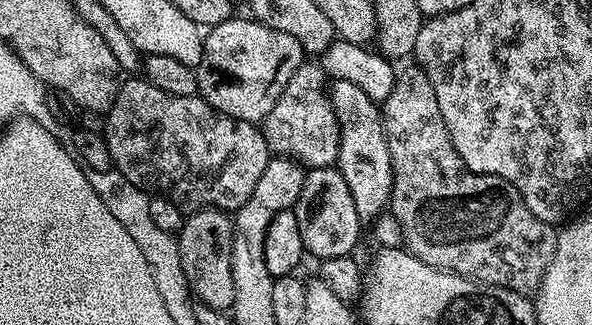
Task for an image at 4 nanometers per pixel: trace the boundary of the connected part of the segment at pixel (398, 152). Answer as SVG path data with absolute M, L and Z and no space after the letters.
M410 66L400 69L395 86L391 86L391 94L387 94L380 109L393 167L391 213L402 228L404 247L419 258L419 262L427 262L427 266L453 272L479 284L499 286L518 292L520 296L532 297L540 288L547 266L555 255L558 229L535 218L511 182L473 172L463 158L459 158L451 142L451 134L447 134L443 114L439 114L435 86L431 86L424 68Z

